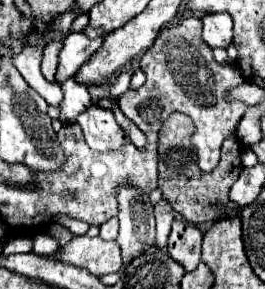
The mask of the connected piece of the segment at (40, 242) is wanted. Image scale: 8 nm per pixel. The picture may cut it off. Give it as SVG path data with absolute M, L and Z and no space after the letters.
M38 235L34 239L34 253L36 255L50 255L50 253L58 251L58 247L60 247L58 239L54 239L50 235Z

